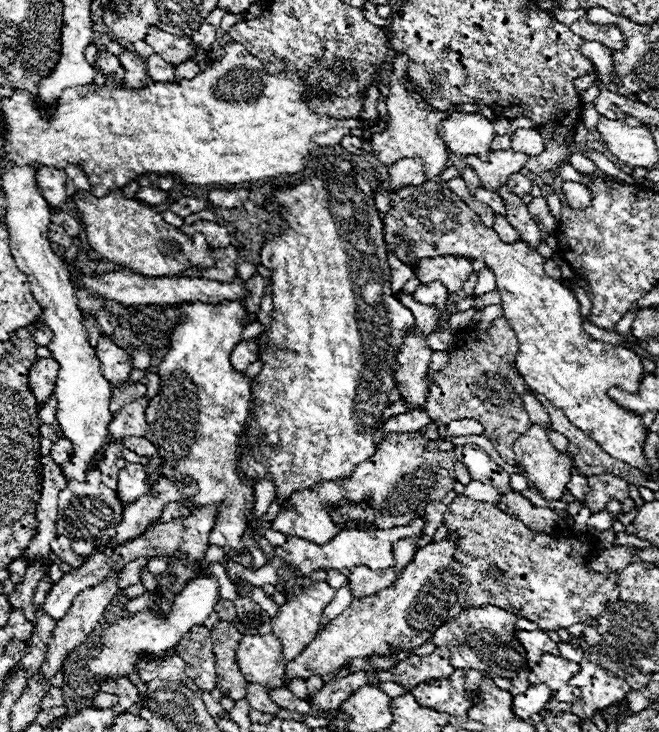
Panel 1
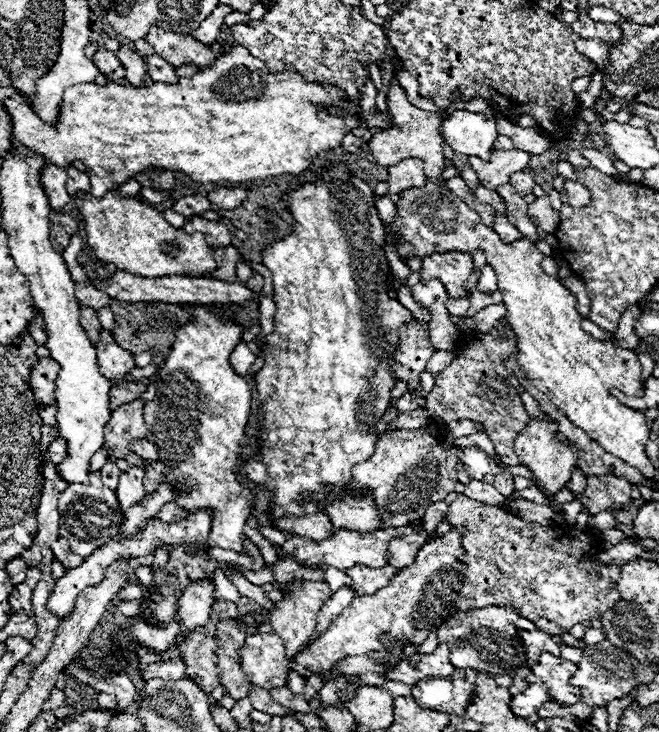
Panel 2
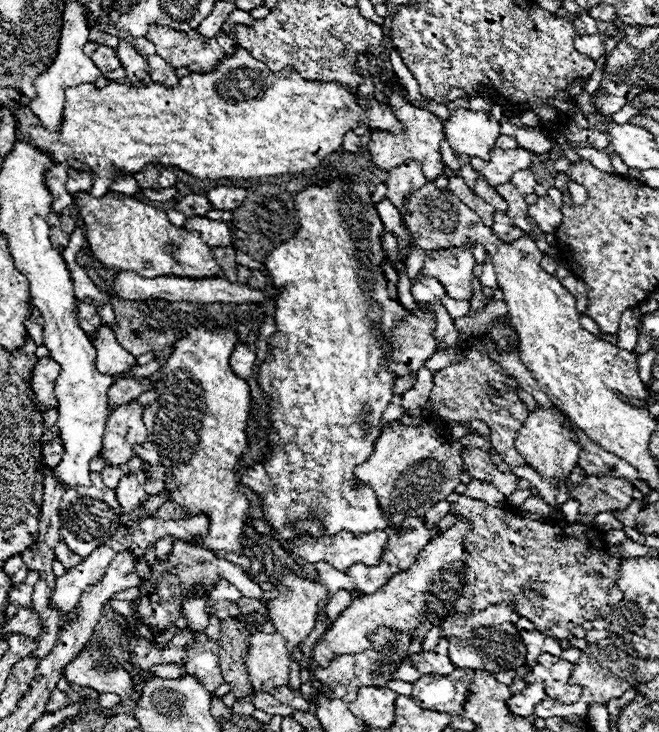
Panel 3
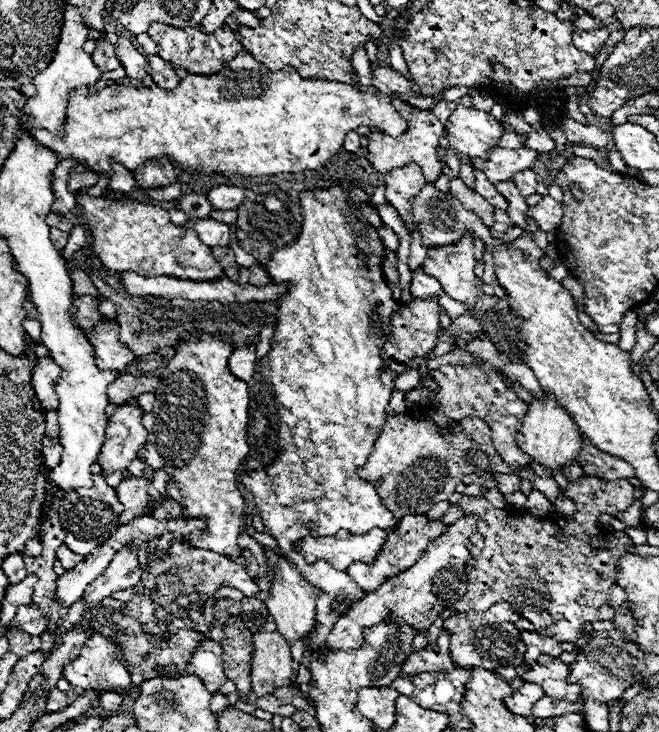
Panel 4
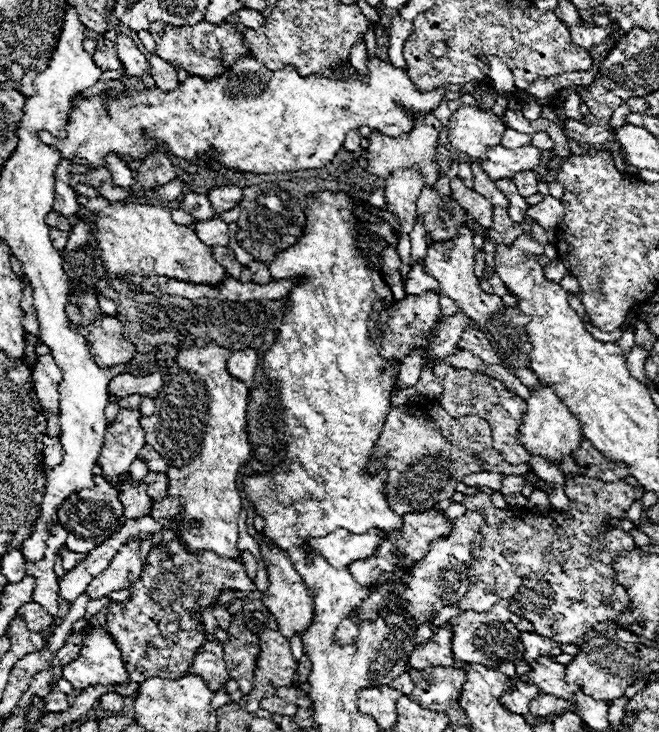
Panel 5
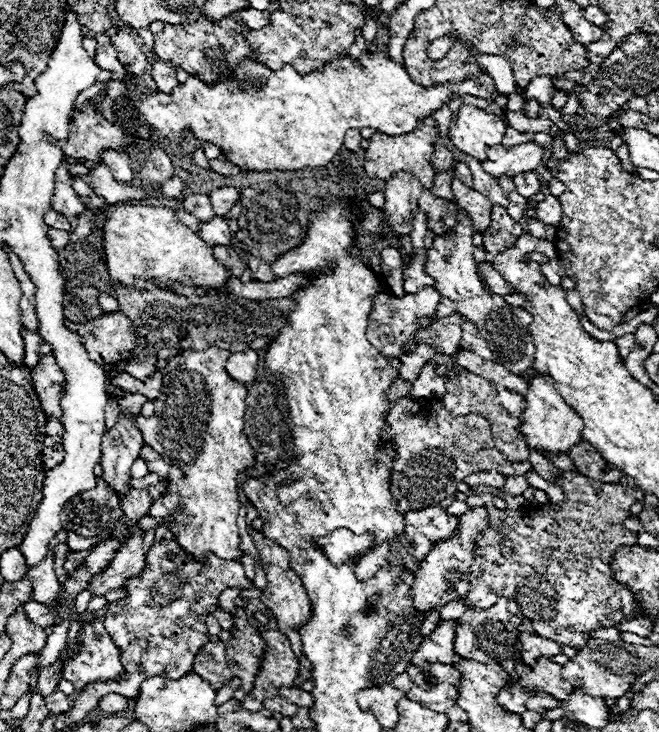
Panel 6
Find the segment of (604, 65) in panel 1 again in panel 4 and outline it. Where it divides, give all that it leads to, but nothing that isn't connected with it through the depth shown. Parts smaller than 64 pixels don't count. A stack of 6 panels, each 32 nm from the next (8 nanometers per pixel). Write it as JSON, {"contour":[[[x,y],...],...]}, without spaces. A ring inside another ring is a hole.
{"contour":[[[574,28],[574,34],[572,34],[572,38],[574,38],[574,46],[578,48],[578,50],[584,50],[584,52],[588,52],[588,54],[592,54],[592,56],[596,56],[598,54],[598,50],[604,46],[604,42],[608,40],[608,36],[610,36],[610,28],[598,28],[598,30],[576,30]]]}

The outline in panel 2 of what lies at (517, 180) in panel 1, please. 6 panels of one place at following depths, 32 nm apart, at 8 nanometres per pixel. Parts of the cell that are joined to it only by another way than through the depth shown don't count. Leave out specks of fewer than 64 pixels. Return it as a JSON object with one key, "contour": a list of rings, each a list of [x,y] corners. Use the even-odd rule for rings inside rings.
{"contour":[[[522,170],[520,174],[512,174],[510,184],[516,188],[516,192],[518,192],[522,198],[524,198],[526,194],[532,194],[532,188],[536,186],[536,182],[534,182],[534,178],[532,178],[532,174],[530,174],[528,170]]]}

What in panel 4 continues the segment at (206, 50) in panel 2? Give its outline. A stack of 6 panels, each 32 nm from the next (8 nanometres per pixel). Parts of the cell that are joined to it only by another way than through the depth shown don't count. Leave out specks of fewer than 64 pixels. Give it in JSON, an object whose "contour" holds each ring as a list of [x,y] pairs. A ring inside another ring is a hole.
{"contour":[[[156,22],[150,26],[148,34],[156,42],[156,54],[162,60],[170,62],[174,68],[184,68],[190,74],[202,74],[202,76],[218,74],[226,62],[230,62],[240,52],[244,52],[244,46],[240,44],[240,36],[228,24],[224,24],[222,28],[218,28],[212,34],[206,34],[202,26],[196,26],[196,38],[194,38],[192,34],[188,34],[182,28],[172,28],[172,26]]]}

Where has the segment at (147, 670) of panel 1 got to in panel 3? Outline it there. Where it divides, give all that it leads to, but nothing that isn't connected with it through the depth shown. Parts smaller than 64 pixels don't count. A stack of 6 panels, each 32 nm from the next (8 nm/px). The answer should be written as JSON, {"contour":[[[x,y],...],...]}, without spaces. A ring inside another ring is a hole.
{"contour":[[[168,664],[168,666],[152,666],[152,672],[154,672],[154,676],[160,676],[160,678],[180,678],[184,674],[184,668],[172,666],[172,664]]]}

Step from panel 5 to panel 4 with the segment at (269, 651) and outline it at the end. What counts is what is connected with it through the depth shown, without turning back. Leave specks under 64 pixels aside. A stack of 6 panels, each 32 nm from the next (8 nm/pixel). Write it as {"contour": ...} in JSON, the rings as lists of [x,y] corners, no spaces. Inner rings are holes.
{"contour":[[[258,632],[254,634],[254,658],[252,658],[252,692],[240,702],[238,710],[254,714],[258,710],[256,698],[272,694],[278,686],[292,684],[292,654],[286,638],[278,632]]]}

